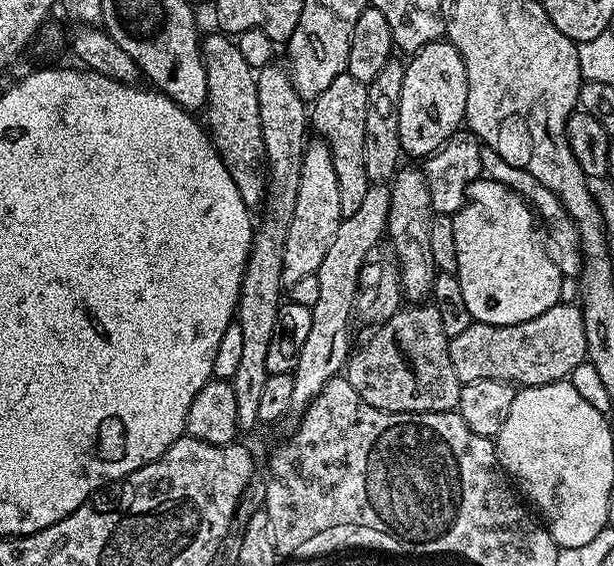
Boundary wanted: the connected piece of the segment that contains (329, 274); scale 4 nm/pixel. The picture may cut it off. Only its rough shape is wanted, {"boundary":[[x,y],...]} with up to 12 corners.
{"boundary":[[371,183],[320,261],[292,372],[305,411],[352,353],[358,278],[383,242],[390,188]]}

